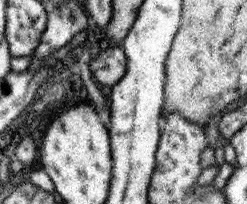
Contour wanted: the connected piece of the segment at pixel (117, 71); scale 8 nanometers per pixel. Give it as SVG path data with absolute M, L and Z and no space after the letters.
M120 45L104 47L99 55L89 62L92 77L108 86L113 86L124 77L126 66L127 57Z

